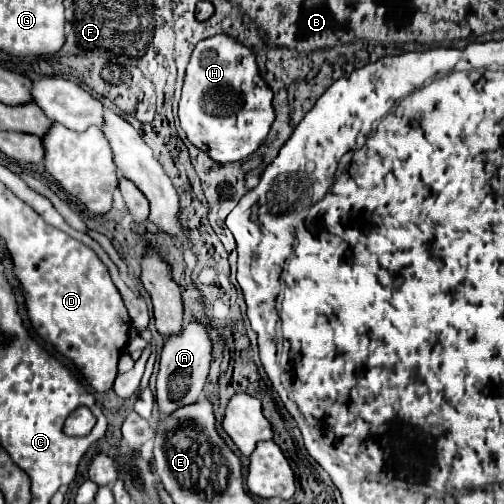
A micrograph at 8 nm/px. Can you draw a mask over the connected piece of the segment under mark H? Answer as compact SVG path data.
M230 35L202 39L188 63L180 99L180 127L192 145L218 163L250 157L274 123L272 89L260 75L256 55Z

